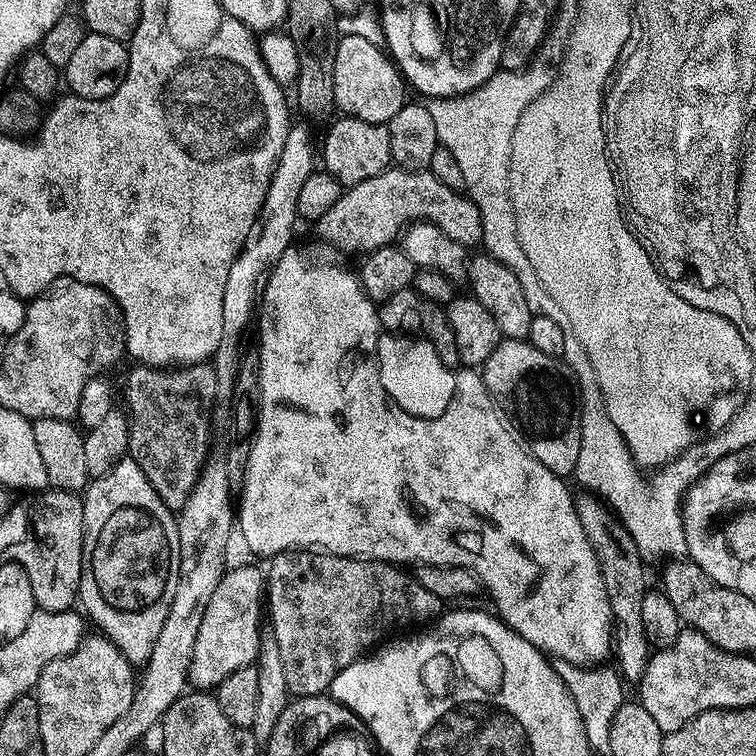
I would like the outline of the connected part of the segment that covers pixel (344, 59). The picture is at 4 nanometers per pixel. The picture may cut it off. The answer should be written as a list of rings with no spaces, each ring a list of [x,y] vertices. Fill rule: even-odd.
[[[341,35],[336,41],[336,53],[334,54],[334,104],[340,107],[343,115],[353,116],[362,122],[374,122],[375,124],[387,125],[398,110],[406,103],[404,88],[406,81],[400,74],[399,68],[392,62],[391,56],[379,43],[367,40],[364,36],[344,36]]]

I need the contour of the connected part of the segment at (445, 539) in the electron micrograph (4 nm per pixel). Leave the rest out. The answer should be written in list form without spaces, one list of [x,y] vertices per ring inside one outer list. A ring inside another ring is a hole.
[[[293,243],[292,246],[288,248],[280,258],[278,258],[276,264],[271,267],[271,271],[268,273],[264,281],[263,295],[260,297],[258,303],[258,324],[260,320],[260,345],[258,345],[258,351],[260,353],[260,394],[258,397],[256,427],[254,429],[254,435],[251,437],[250,447],[248,449],[248,466],[244,470],[244,482],[242,485],[242,491],[244,491],[244,493],[242,493],[241,496],[238,496],[238,536],[241,536],[241,538],[244,539],[245,546],[248,547],[254,555],[265,556],[265,558],[277,556],[280,552],[316,549],[326,552],[330,556],[355,556],[362,560],[382,560],[397,566],[436,564],[444,565],[446,567],[468,568],[479,578],[483,587],[486,589],[486,592],[488,590],[489,594],[492,595],[492,600],[496,603],[497,609],[495,608],[495,611],[498,613],[499,619],[503,620],[508,627],[513,628],[522,638],[526,638],[526,642],[530,642],[549,657],[566,660],[571,664],[596,666],[601,662],[607,661],[604,659],[606,659],[607,656],[609,659],[610,653],[613,651],[610,602],[606,598],[606,586],[602,582],[602,574],[600,573],[600,567],[598,566],[598,558],[594,554],[592,543],[590,543],[586,538],[586,530],[582,530],[582,522],[578,522],[576,502],[573,493],[568,493],[568,488],[564,485],[567,483],[550,470],[546,470],[546,466],[542,466],[542,462],[535,460],[527,447],[517,439],[514,432],[514,437],[512,437],[511,430],[507,428],[509,425],[506,423],[505,417],[502,415],[496,401],[492,399],[490,390],[486,390],[486,382],[479,371],[464,366],[455,373],[456,389],[454,390],[454,396],[450,400],[450,404],[446,408],[445,412],[441,414],[440,417],[428,419],[426,417],[411,416],[411,414],[407,413],[402,406],[396,404],[395,401],[392,400],[390,394],[388,394],[383,388],[383,384],[380,381],[379,362],[376,358],[376,343],[378,337],[377,301],[371,300],[368,296],[368,292],[361,283],[359,275],[357,275],[353,269],[351,272],[346,265],[339,264],[339,262],[336,261],[335,256],[337,253],[333,251],[327,243],[324,244]]]

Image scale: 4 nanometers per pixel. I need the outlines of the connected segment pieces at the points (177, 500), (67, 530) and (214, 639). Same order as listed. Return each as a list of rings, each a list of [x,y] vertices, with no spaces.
[[[201,362],[199,364],[186,364],[183,366],[132,366],[128,372],[128,381],[124,384],[124,400],[128,403],[126,407],[126,415],[128,418],[128,456],[134,462],[138,462],[138,466],[142,466],[142,474],[146,474],[146,478],[150,482],[150,486],[154,486],[154,490],[158,494],[158,498],[162,498],[162,502],[167,508],[173,510],[181,510],[186,506],[192,491],[197,482],[200,480],[200,473],[204,471],[209,463],[208,451],[212,448],[212,411],[216,408],[216,392],[221,391],[220,383],[217,380],[217,372],[211,363]]]
[[[44,490],[39,493],[36,505],[32,508],[32,532],[40,547],[40,557],[27,565],[30,590],[34,594],[37,608],[51,612],[66,612],[75,609],[80,594],[82,562],[84,561],[84,502],[77,493],[59,490]]]
[[[244,564],[241,568],[229,567],[218,582],[218,590],[214,590],[214,598],[210,598],[210,606],[206,606],[206,614],[202,614],[202,626],[198,626],[198,642],[194,646],[192,671],[190,680],[197,689],[212,690],[221,684],[234,670],[255,665],[260,655],[260,619],[266,616],[266,572],[263,567],[255,568],[252,564]]]

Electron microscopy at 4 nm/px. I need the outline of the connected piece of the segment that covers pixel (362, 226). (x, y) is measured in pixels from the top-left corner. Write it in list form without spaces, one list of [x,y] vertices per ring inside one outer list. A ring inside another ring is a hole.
[[[389,166],[382,174],[374,174],[374,178],[366,178],[366,182],[351,185],[338,202],[334,202],[333,208],[322,214],[318,228],[337,249],[367,254],[389,247],[395,241],[392,239],[395,236],[397,239],[402,229],[413,222],[438,226],[465,246],[479,245],[482,238],[482,214],[478,214],[478,206],[474,206],[468,195],[442,186],[431,170],[411,172],[395,166]]]

